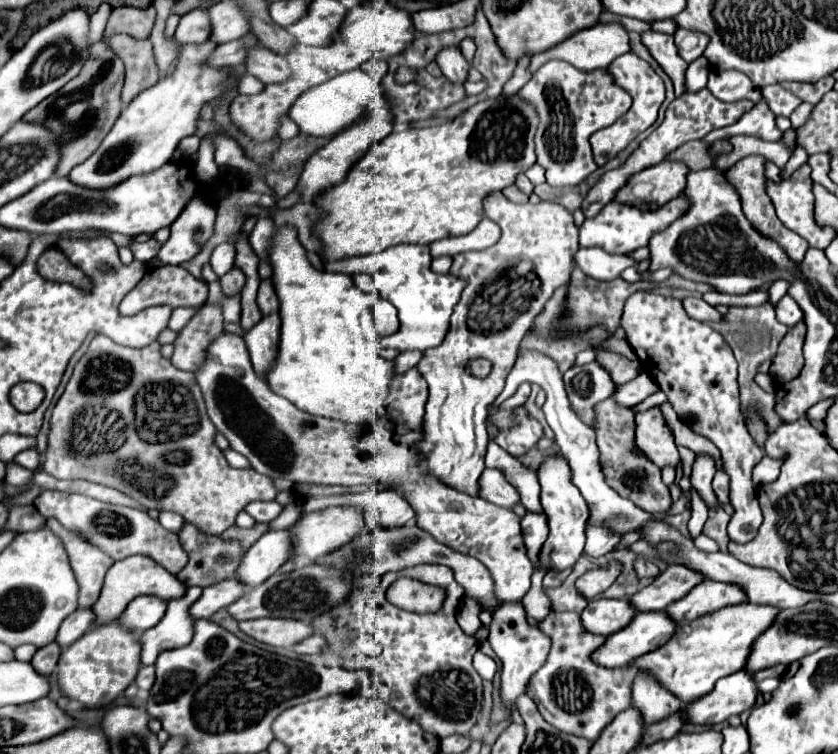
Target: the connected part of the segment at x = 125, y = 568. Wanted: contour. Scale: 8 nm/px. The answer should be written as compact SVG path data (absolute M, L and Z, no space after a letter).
M129 556L125 560L115 562L109 568L109 572L105 576L101 596L95 602L95 606L91 608L95 612L93 626L101 626L101 624L109 624L109 622L117 620L121 616L121 612L125 610L125 606L137 596L157 596L157 598L163 598L165 602L169 602L173 598L183 598L185 592L187 592L187 586L183 582L179 582L177 576L171 576L163 566L155 564L151 558L147 558L147 556Z

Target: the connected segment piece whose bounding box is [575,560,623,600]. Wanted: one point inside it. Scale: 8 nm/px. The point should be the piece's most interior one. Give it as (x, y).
(593, 582)

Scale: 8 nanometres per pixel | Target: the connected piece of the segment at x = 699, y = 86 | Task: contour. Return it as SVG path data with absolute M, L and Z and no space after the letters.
M703 56L695 62L691 62L689 68L687 68L687 76L685 76L687 92L703 90L705 84L707 84L707 74L709 74L709 62Z

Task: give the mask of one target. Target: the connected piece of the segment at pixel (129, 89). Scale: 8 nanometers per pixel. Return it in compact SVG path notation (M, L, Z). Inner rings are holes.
M119 34L109 36L105 42L123 60L127 68L127 82L121 94L121 100L127 106L141 90L155 86L159 80L151 42L149 40L123 40L123 36Z

